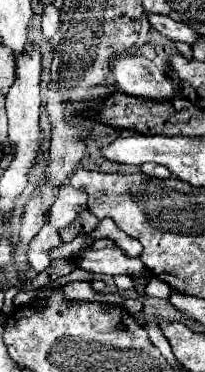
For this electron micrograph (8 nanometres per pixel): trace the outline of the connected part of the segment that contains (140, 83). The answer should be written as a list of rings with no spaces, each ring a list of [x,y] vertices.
[[[115,53],[111,61],[111,71],[117,89],[127,95],[139,95],[145,99],[165,99],[173,97],[175,93],[173,83],[167,79],[165,71],[141,55]]]

